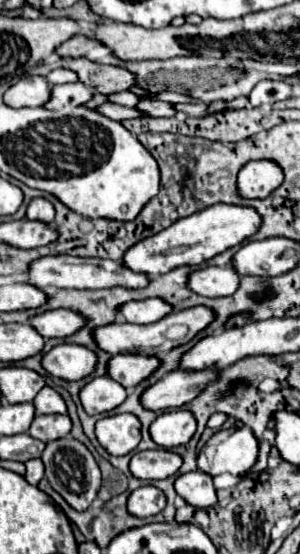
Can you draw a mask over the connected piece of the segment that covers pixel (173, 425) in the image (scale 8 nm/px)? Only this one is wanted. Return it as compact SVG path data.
M187 409L161 413L149 429L151 439L165 449L185 445L195 435L195 431L197 431L197 419Z

